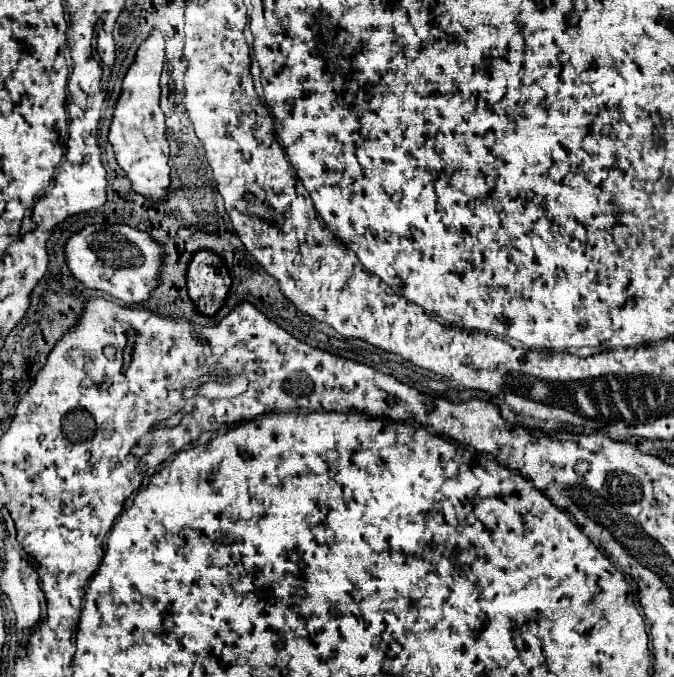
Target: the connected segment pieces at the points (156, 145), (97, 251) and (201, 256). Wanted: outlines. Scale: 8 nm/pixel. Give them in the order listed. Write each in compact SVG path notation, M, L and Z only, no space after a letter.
M158 28L150 32L150 36L140 44L132 66L128 68L122 80L122 92L114 106L114 116L110 124L110 144L116 154L116 162L124 168L128 178L132 180L132 188L146 198L162 200L166 198L166 190L170 186L170 168L168 168L168 140L164 114L158 106L160 98L160 72L164 62L164 36Z
M88 224L74 232L64 244L66 264L76 280L86 288L102 290L124 304L140 304L148 300L154 284L158 282L158 264L162 262L162 248L150 240L150 236L126 226L100 226Z
M212 250L194 252L188 264L186 280L192 302L202 314L208 316L214 316L222 308L232 284L222 256Z

